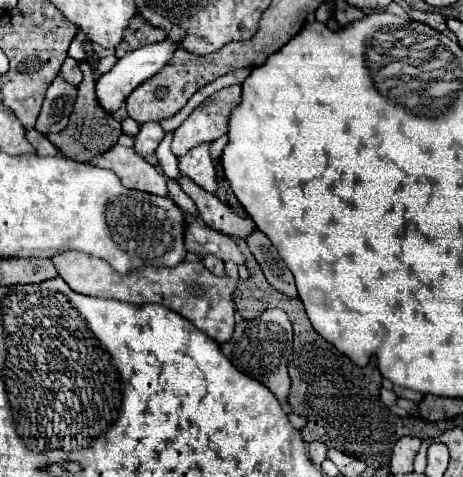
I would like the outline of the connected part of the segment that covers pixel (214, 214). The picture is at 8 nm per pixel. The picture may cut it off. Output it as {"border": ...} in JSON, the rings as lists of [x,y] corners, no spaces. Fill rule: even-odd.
{"border":[[[189,178],[179,180],[183,192],[197,204],[199,216],[203,218],[203,222],[211,228],[217,230],[221,234],[227,236],[237,236],[241,240],[245,240],[253,230],[255,230],[255,222],[251,218],[241,218],[237,216],[231,208],[227,208],[215,194],[205,192],[203,188],[199,188],[195,182],[191,182]]]}

